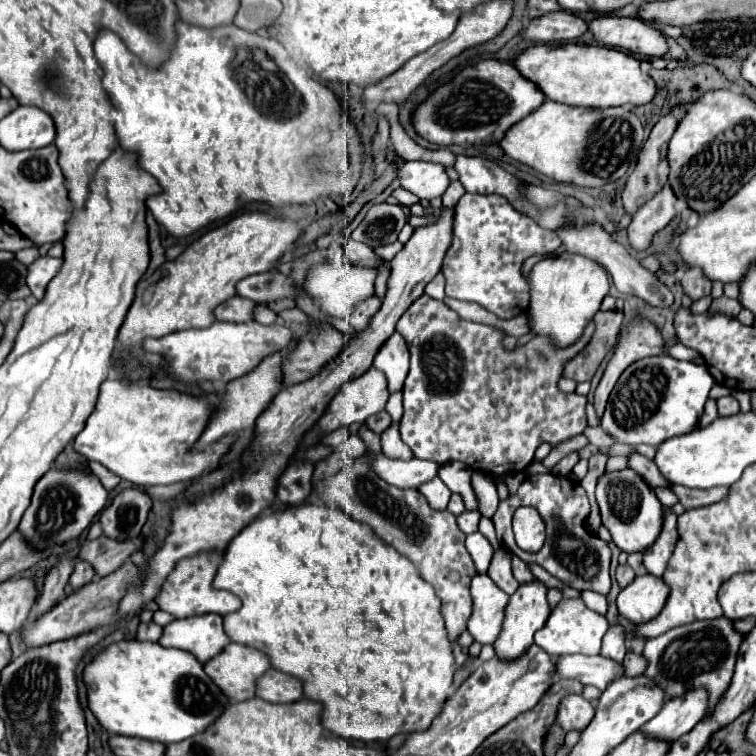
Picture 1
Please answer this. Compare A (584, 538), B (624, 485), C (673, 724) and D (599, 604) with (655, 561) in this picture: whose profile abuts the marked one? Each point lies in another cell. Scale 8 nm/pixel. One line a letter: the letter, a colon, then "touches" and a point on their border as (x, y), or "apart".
A: apart
B: touches (659, 531)
C: apart
D: apart

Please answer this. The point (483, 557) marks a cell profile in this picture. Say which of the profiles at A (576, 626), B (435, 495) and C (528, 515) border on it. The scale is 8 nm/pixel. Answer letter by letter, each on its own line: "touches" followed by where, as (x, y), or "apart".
A: apart
B: apart
C: apart

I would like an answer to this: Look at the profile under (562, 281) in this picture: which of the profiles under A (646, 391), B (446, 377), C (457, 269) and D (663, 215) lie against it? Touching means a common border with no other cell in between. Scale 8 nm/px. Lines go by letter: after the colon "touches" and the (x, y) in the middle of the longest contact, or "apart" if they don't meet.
A: apart
B: touches (565, 347)
C: touches (528, 296)
D: apart

